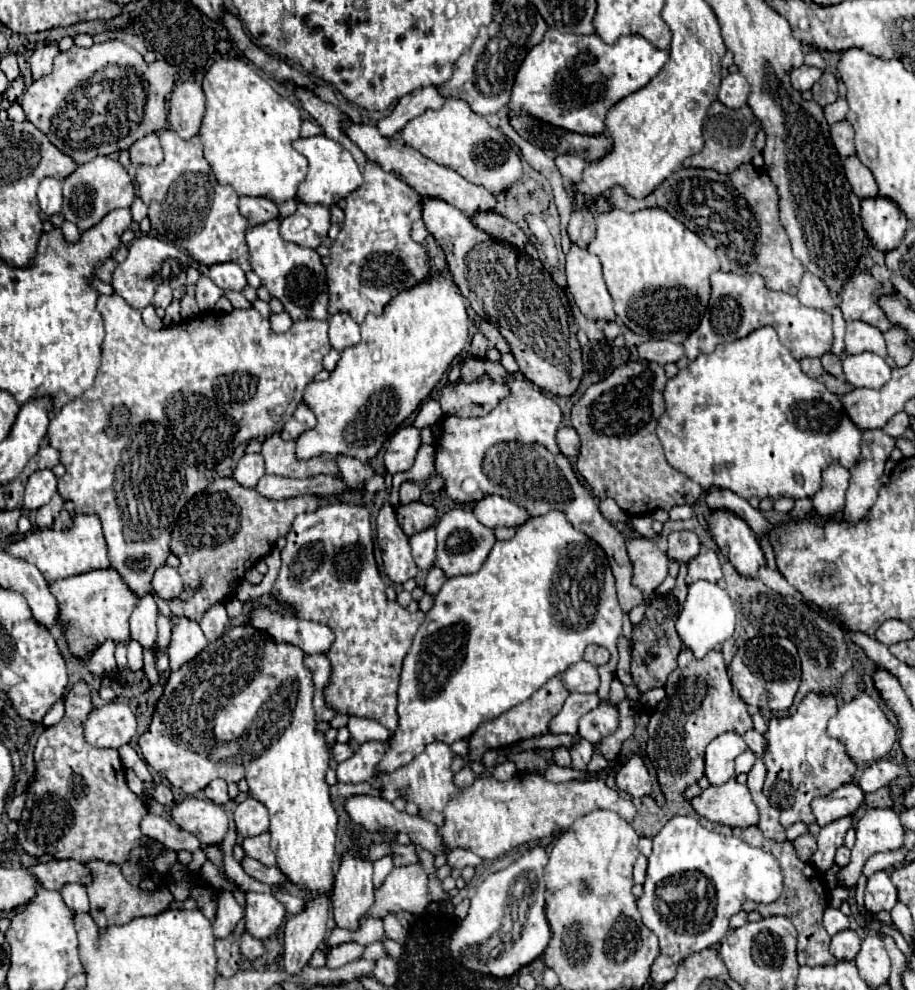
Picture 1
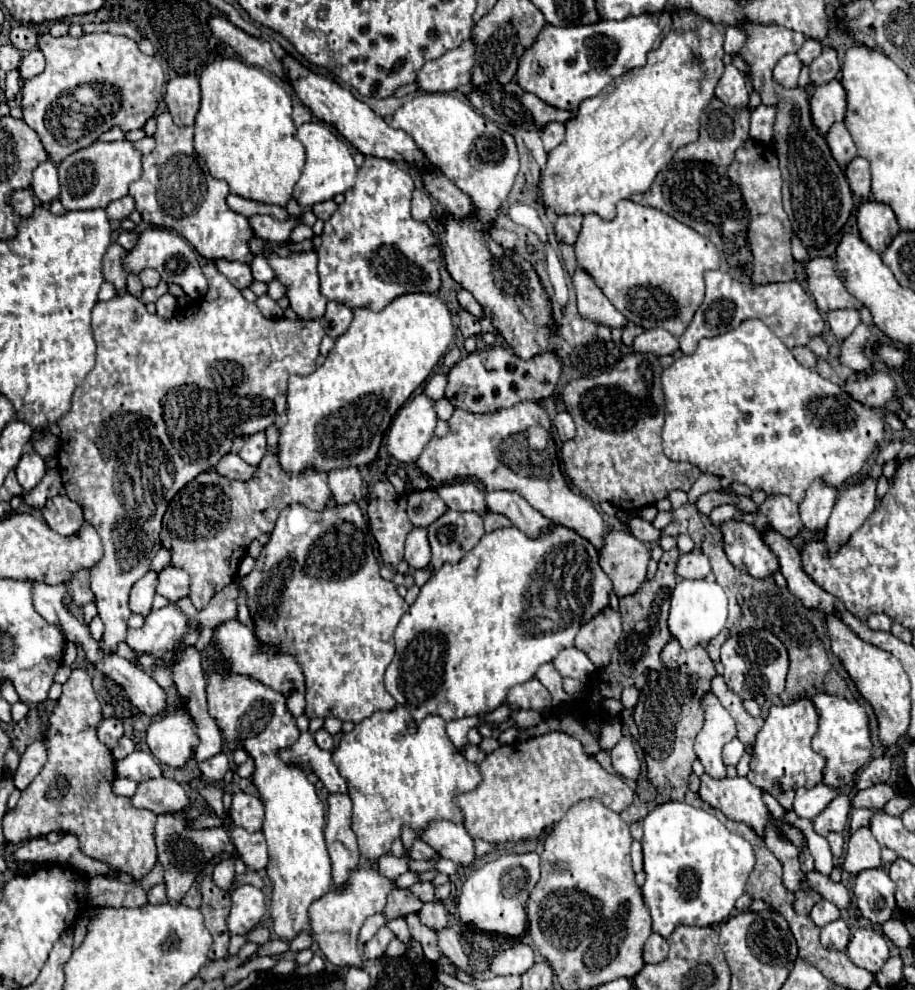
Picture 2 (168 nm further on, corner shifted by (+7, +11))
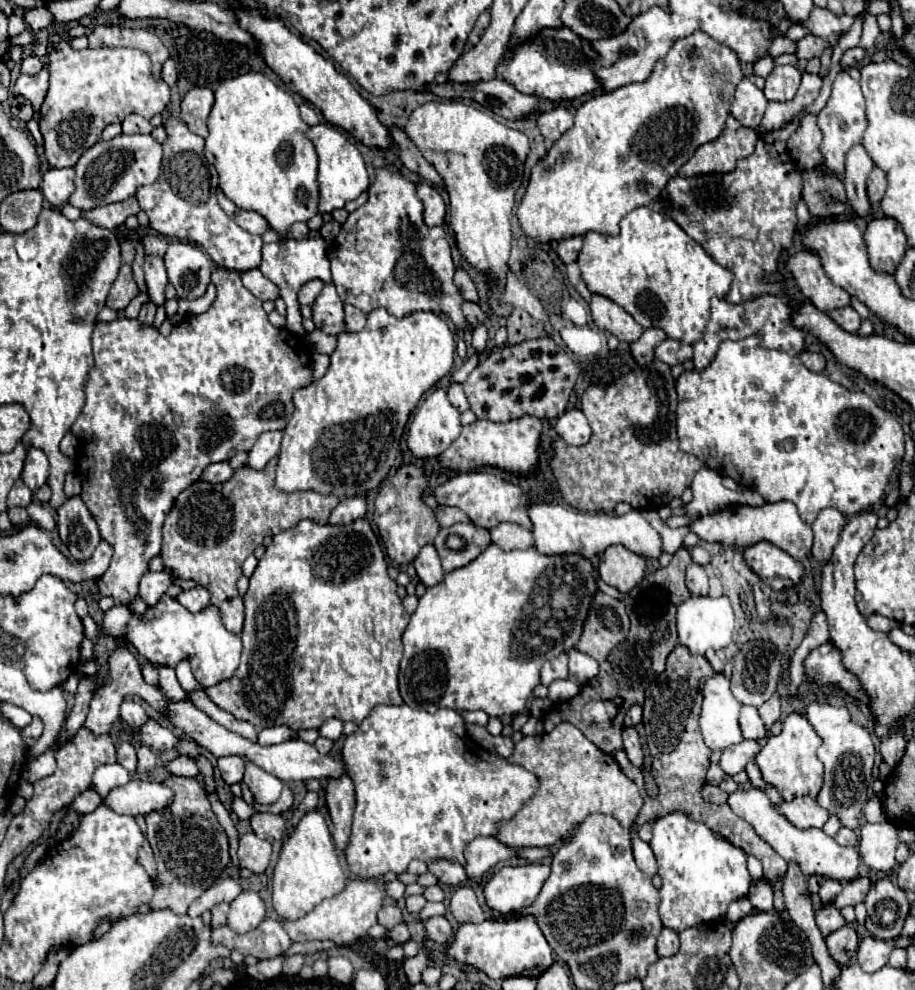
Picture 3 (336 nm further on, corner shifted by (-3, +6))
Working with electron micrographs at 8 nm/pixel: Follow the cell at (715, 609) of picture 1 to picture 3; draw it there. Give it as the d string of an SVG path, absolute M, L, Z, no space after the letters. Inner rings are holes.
M690 596L677 608L676 627L679 644L688 646L692 654L706 654L708 650L726 648L732 642L734 610L728 596Z

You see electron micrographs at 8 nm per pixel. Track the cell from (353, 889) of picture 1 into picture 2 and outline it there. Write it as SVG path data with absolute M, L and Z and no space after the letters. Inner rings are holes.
M332 793L328 797L328 821L324 829L326 847L332 859L332 877L334 885L342 885L350 871L358 867L360 853L356 835L350 823L352 801L346 793Z

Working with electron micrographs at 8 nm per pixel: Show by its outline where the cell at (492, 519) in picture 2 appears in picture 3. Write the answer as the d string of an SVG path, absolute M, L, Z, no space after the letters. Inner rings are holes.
M514 522L498 524L496 528L490 530L490 534L492 534L492 542L500 546L504 552L526 550L528 546L534 546L532 530L522 528L520 524L514 524Z

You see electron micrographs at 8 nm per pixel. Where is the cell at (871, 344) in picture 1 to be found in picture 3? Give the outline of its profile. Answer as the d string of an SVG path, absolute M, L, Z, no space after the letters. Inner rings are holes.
M852 306L830 310L830 312L828 312L828 316L830 316L830 318L832 318L840 328L844 328L844 330L846 330L846 332L850 332L850 334L856 334L856 332L858 332L858 328L860 328L860 324L862 324L862 320L860 320L858 312L856 312Z

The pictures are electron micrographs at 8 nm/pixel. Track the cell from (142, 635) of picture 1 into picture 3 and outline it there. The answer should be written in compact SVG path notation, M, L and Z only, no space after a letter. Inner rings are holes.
M164 570L164 572L148 572L144 574L144 578L140 580L140 598L148 604L148 606L156 606L158 600L166 594L166 590L172 584L172 576Z

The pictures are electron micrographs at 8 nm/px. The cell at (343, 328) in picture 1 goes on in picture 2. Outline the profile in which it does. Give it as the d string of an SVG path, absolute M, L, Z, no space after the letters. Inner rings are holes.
M328 301L326 315L320 319L320 325L326 331L326 335L336 339L350 327L350 323L352 323L352 311L338 301Z

